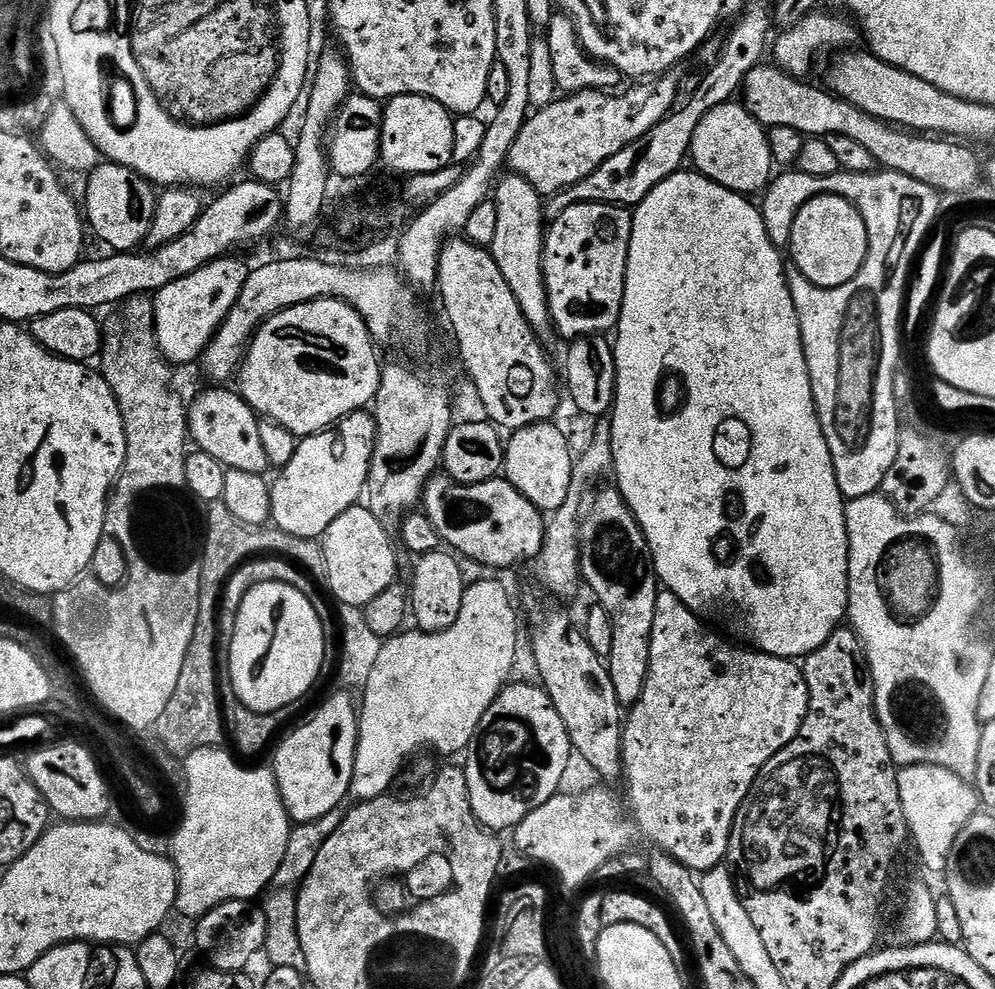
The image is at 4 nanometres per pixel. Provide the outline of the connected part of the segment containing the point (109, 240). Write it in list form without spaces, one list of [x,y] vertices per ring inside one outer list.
[[[101,162],[87,173],[88,185],[84,188],[82,212],[87,227],[105,244],[105,249],[117,252],[134,252],[145,243],[154,222],[154,210],[158,199],[152,181],[142,178],[134,170],[121,164]]]

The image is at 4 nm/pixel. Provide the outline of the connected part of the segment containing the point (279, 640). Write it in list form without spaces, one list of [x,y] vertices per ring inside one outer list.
[[[284,580],[256,584],[246,598],[242,598],[226,666],[230,670],[232,692],[247,708],[255,712],[273,712],[291,704],[299,705],[300,699],[315,686],[324,668],[324,624],[320,615],[321,609],[315,608],[302,590]]]

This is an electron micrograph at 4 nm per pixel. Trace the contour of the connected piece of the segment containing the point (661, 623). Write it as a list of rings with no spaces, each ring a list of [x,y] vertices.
[[[667,590],[657,591],[654,602],[654,630],[650,638],[650,670],[646,674],[646,686],[638,698],[638,702],[627,709],[623,721],[621,738],[621,758],[623,760],[623,783],[628,783],[628,808],[632,811],[632,820],[636,828],[654,844],[659,851],[673,856],[682,866],[686,866],[694,874],[709,872],[711,868],[719,868],[728,860],[730,834],[736,821],[742,802],[750,794],[762,766],[778,754],[790,742],[794,742],[802,730],[802,722],[808,713],[808,683],[804,677],[803,667],[799,663],[782,656],[771,656],[748,646],[735,648],[727,644],[720,636],[715,636],[713,629],[700,617],[695,616],[676,595]]]

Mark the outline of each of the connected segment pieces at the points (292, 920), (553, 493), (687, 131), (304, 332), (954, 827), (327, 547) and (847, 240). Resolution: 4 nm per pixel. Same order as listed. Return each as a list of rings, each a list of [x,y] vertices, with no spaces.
[[[337,810],[330,814],[322,814],[314,822],[295,825],[286,842],[286,858],[282,858],[282,866],[278,866],[278,874],[268,883],[268,889],[262,897],[262,907],[266,918],[266,938],[262,949],[263,955],[268,955],[272,968],[290,966],[290,970],[306,973],[306,958],[302,954],[302,942],[298,942],[296,929],[296,896],[300,892],[300,884],[306,878],[310,866],[314,866],[314,858],[318,850],[322,850],[322,842],[338,830],[344,812]]]
[[[556,422],[515,429],[504,444],[503,475],[542,514],[553,514],[569,493],[574,451]]]
[[[752,4],[740,16],[740,21],[732,28],[728,41],[720,44],[720,52],[716,55],[713,64],[707,65],[706,71],[700,76],[698,90],[689,101],[681,103],[675,110],[669,112],[668,117],[654,130],[642,134],[638,142],[630,142],[626,150],[618,150],[614,158],[606,158],[594,174],[582,178],[573,188],[567,188],[564,192],[558,192],[555,196],[547,197],[544,205],[544,214],[549,221],[559,218],[570,206],[575,204],[614,204],[617,206],[635,206],[641,204],[666,178],[670,178],[675,172],[685,167],[692,151],[692,139],[694,130],[698,130],[698,122],[714,110],[716,104],[727,104],[733,99],[732,96],[743,87],[746,74],[757,68],[765,59],[764,47],[769,47],[768,31],[774,28],[774,16],[764,4]]]
[[[329,298],[327,300],[311,300],[305,304],[295,304],[289,308],[284,308],[280,312],[275,312],[252,335],[252,339],[248,342],[248,347],[238,369],[238,381],[240,380],[238,391],[240,397],[256,412],[257,417],[264,420],[272,420],[278,426],[286,426],[286,430],[290,430],[297,438],[313,436],[315,432],[323,432],[325,428],[331,428],[343,416],[349,416],[352,412],[367,409],[375,401],[376,391],[380,385],[380,369],[382,367],[382,360],[376,357],[376,351],[378,351],[378,345],[372,339],[366,322],[358,314],[358,310],[354,310],[345,300],[333,300]]]
[[[913,764],[898,773],[899,801],[913,847],[925,868],[936,876],[943,875],[950,849],[966,822],[979,811],[975,787],[963,777],[933,764]]]
[[[366,506],[346,510],[346,514],[330,522],[322,537],[328,571],[326,587],[340,599],[341,605],[363,609],[364,605],[378,598],[382,590],[397,583],[396,552],[387,532],[386,526],[378,522]]]
[[[836,195],[815,196],[806,202],[795,215],[791,227],[790,242],[788,243],[788,256],[790,262],[798,266],[800,275],[806,277],[812,285],[820,289],[834,289],[835,286],[845,285],[846,282],[858,274],[865,262],[869,248],[869,235],[866,234],[866,224],[861,212],[848,199]]]

